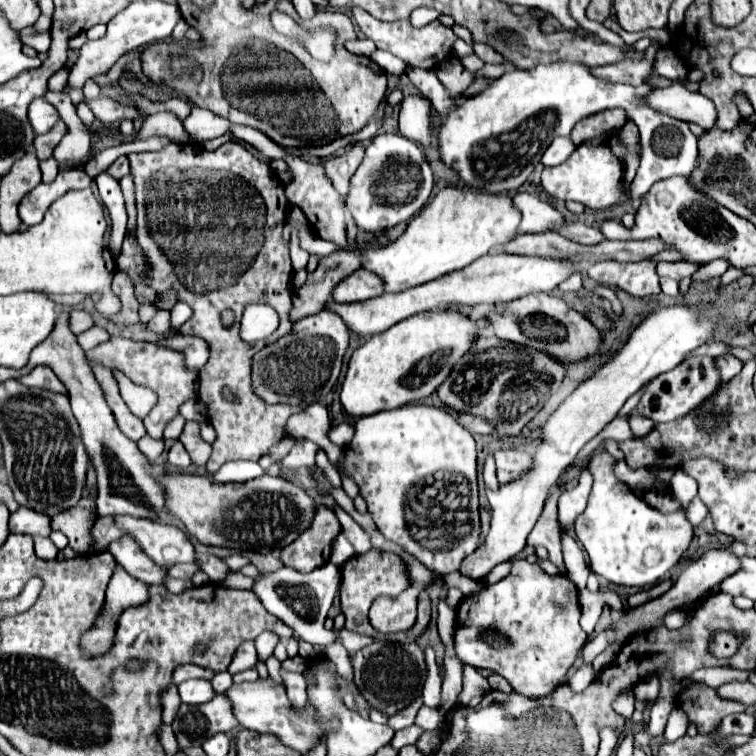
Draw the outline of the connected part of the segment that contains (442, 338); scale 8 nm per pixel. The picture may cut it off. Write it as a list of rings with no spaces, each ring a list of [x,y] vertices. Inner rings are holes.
[[[438,310],[410,316],[386,332],[374,334],[350,358],[340,392],[344,410],[350,416],[362,418],[380,410],[392,410],[402,404],[428,398],[450,374],[456,360],[466,354],[474,330],[476,324],[466,316],[450,310]]]

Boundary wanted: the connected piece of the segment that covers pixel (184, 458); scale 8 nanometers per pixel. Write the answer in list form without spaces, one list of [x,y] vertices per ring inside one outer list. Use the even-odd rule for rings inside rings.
[[[178,440],[174,442],[174,446],[172,446],[170,452],[168,452],[168,464],[174,466],[176,470],[188,470],[188,466],[192,464],[186,448],[184,448]]]

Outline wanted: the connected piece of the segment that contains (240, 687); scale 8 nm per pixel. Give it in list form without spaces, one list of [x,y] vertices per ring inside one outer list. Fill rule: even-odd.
[[[258,678],[256,682],[234,684],[232,688],[228,688],[226,696],[232,702],[232,712],[242,728],[260,734],[274,734],[282,744],[288,744],[300,754],[306,754],[312,748],[312,744],[324,736],[324,726],[314,720],[314,710],[310,708],[310,704],[306,704],[302,714],[296,714],[286,698],[286,688],[274,684],[270,678],[268,680]]]

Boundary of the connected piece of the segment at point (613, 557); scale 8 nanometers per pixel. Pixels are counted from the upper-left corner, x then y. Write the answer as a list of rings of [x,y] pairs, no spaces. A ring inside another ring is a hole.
[[[604,450],[592,456],[592,460],[588,464],[588,470],[594,478],[594,484],[592,484],[592,490],[590,490],[588,506],[586,506],[584,514],[578,516],[578,520],[574,524],[576,526],[576,536],[590,556],[592,572],[596,572],[598,576],[604,576],[606,580],[610,580],[614,584],[622,584],[622,586],[638,586],[638,588],[654,586],[664,578],[664,574],[680,560],[680,556],[690,546],[692,524],[684,518],[682,510],[674,512],[674,514],[662,514],[656,508],[648,506],[624,482],[620,482],[616,478],[614,464],[616,464],[616,458],[608,452],[604,452]]]

